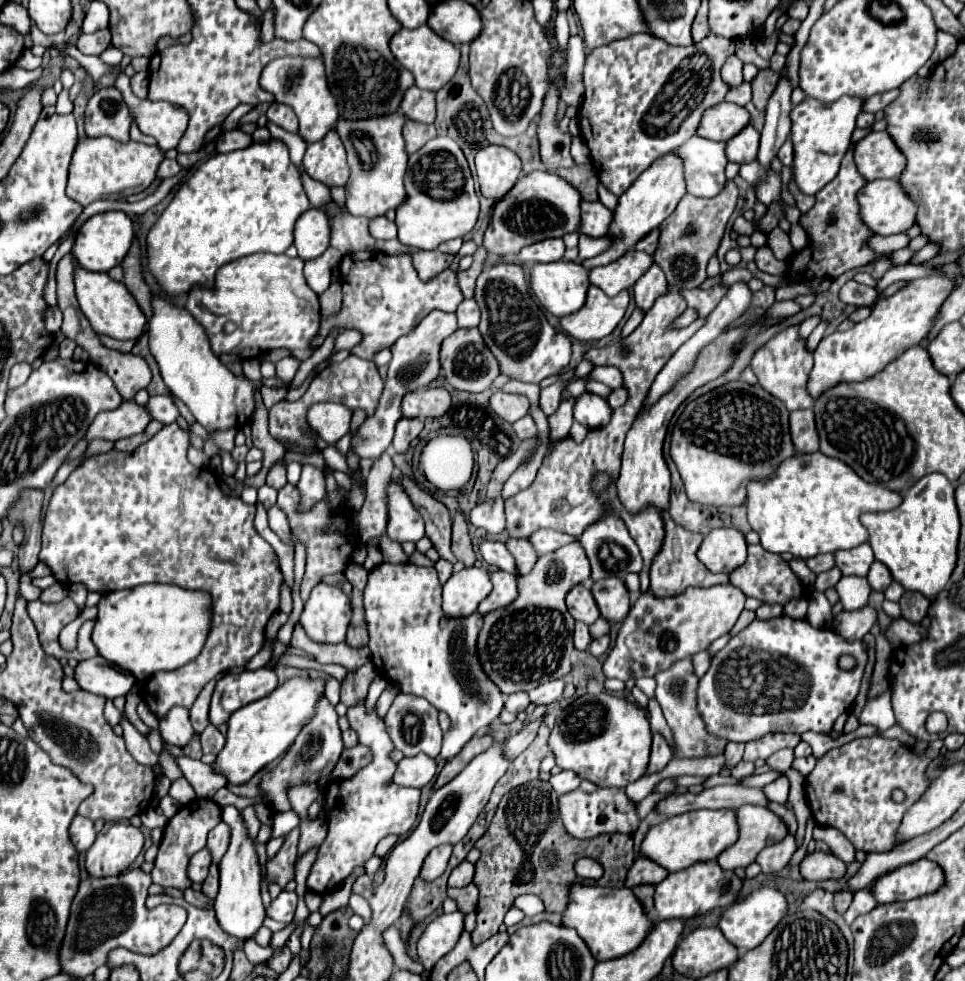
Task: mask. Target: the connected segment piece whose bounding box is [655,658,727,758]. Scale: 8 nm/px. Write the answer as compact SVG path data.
M691 658L679 660L673 664L673 668L659 672L655 676L657 680L657 702L663 708L663 716L673 732L675 738L675 746L677 746L677 756L679 758L689 758L689 756L715 756L721 754L725 750L727 740L723 738L715 738L705 730L705 724L701 720L701 716L697 714L697 704L695 704L695 690L697 690L697 676L693 674L693 666L691 666Z

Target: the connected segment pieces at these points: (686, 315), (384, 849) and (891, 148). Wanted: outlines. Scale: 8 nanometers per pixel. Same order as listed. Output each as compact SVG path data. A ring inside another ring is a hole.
M687 308L687 310L677 318L677 320L673 320L671 328L685 328L685 326L689 326L695 318L697 318L697 312L695 312L693 308Z
M391 834L391 836L385 836L379 844L377 844L377 848L375 848L375 856L379 856L379 858L385 858L387 854L389 854L389 850L397 844L397 840L399 840L399 836L395 836L395 834Z
M871 132L855 144L853 160L867 182L877 178L897 178L905 168L905 158L887 132Z

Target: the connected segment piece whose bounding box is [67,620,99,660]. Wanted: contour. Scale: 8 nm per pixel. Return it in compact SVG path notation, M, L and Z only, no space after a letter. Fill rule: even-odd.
M87 620L87 622L83 622L83 626L79 628L79 636L77 636L77 648L75 648L75 652L67 654L67 658L87 660L87 658L99 656L97 646L95 646L95 644L93 644L93 640L91 640L93 626L95 626L95 620Z

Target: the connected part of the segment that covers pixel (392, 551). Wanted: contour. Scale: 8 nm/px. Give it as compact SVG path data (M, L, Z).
M385 534L381 536L381 554L383 554L383 562L387 564L405 564L407 556L401 550L399 544L395 544L391 538L387 538Z

